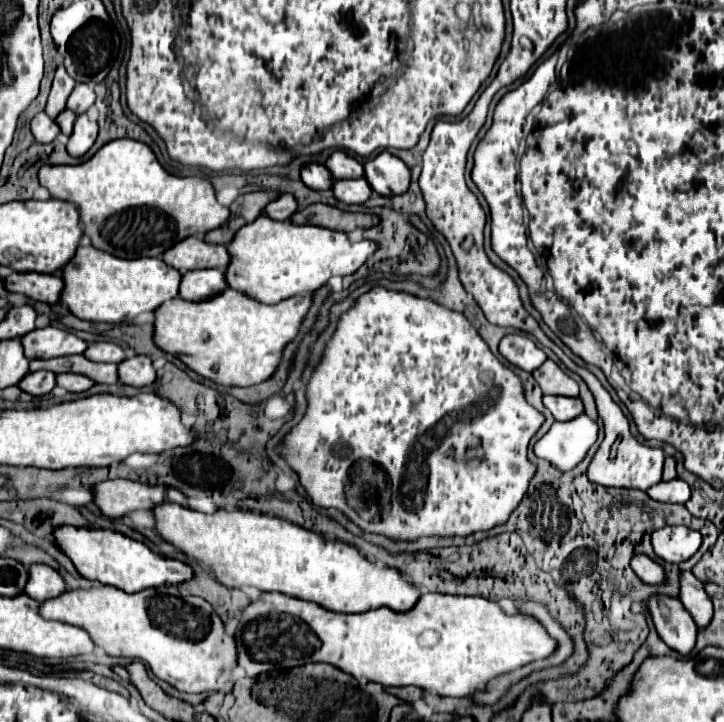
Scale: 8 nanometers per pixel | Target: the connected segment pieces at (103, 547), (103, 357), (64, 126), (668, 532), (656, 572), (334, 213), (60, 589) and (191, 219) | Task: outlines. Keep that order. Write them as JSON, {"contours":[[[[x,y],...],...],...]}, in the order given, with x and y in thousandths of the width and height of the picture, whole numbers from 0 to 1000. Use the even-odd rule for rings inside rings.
{"contours":[[[[86,729],[75,737],[77,753],[97,770],[105,789],[122,801],[135,803],[149,812],[160,812],[171,820],[193,820],[199,814],[221,814],[227,809],[246,812],[251,806],[265,803],[265,784],[240,776],[227,773],[207,762],[199,751],[191,751],[185,745],[177,745],[157,734],[133,734],[133,731],[102,731],[102,729]]],[[[127,474],[122,479],[122,485],[116,488],[116,493],[122,493],[122,499],[160,501],[160,504],[166,504],[169,499],[174,499],[171,482],[163,479],[163,476],[157,476],[157,474]]],[[[88,152],[88,155],[83,155],[83,161],[77,163],[77,172],[83,175],[83,180],[91,186],[91,188],[97,188],[99,186],[99,175],[102,175],[102,166],[105,166],[105,158],[99,155],[99,152]]],[[[920,729],[901,740],[903,765],[925,781],[939,781],[956,773],[964,765],[967,753],[970,753],[967,737],[948,729]]],[[[878,767],[873,773],[870,784],[881,795],[881,801],[887,801],[887,806],[892,806],[892,809],[917,809],[920,806],[917,787],[890,767]]],[[[431,283],[417,291],[412,291],[403,299],[406,310],[434,310],[434,313],[448,313],[456,319],[472,319],[483,321],[489,316],[514,316],[525,307],[519,296],[497,296],[497,294],[475,294],[464,285],[453,283]]],[[[47,781],[41,784],[41,803],[33,814],[33,820],[55,834],[64,834],[69,828],[80,828],[91,820],[91,803],[86,795],[64,781]]],[[[166,191],[144,199],[122,224],[108,230],[58,230],[52,238],[52,249],[61,260],[69,263],[72,274],[94,277],[108,285],[116,324],[124,327],[130,343],[155,349],[166,357],[224,355],[249,332],[260,327],[282,327],[285,321],[304,316],[304,310],[315,305],[315,285],[298,277],[290,249],[273,244],[249,247],[229,238],[215,222],[207,202],[182,191]]]]}

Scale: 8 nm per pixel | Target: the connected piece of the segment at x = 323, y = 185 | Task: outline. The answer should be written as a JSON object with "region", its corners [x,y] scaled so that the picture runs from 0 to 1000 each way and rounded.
{"region":[[[423,227],[417,233],[417,252],[431,263],[453,263],[459,258],[459,241],[445,227]]]}

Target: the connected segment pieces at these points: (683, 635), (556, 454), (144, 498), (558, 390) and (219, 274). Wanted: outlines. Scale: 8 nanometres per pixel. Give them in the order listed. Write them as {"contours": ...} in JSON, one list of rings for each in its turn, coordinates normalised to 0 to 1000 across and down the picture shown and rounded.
{"contours":[[[[901,825],[892,837],[901,850],[903,867],[912,884],[942,909],[953,906],[961,895],[964,867],[956,859],[953,848],[939,837],[939,831],[920,828],[920,825]]],[[[809,573],[785,584],[765,584],[762,593],[740,612],[743,634],[757,637],[773,654],[793,651],[826,609],[826,587]]],[[[146,665],[133,670],[133,698],[152,717],[169,717],[185,706],[213,706],[215,698],[243,695],[260,701],[260,690],[243,676],[204,673],[182,665]]],[[[754,499],[746,510],[735,515],[740,529],[746,532],[751,546],[771,546],[771,548],[798,548],[798,532],[762,499]]],[[[293,371],[293,374],[265,374],[251,382],[249,391],[249,410],[254,416],[287,416],[293,410],[301,410],[301,404],[312,402],[312,377]]]]}

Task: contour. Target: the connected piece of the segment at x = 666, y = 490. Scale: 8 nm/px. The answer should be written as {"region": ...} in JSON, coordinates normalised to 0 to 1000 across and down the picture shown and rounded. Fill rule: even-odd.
{"region":[[[931,662],[925,668],[912,668],[912,670],[901,673],[895,679],[895,687],[901,693],[909,693],[909,695],[936,695],[936,698],[945,698],[953,690],[953,673],[945,665]]]}

